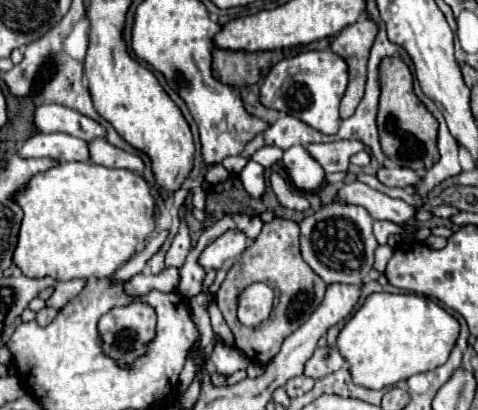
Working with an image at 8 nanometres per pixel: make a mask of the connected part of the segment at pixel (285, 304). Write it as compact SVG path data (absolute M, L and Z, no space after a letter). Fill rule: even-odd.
M277 216L263 226L255 242L231 266L227 278L223 280L219 292L215 294L215 302L223 312L227 326L235 334L237 348L243 350L253 362L267 364L279 352L283 340L291 332L295 332L303 322L309 320L313 310L323 302L325 290L327 290L325 282L321 282L321 278L317 278L317 274L313 274L313 270L309 270L309 264L305 264L305 260L301 258L299 224ZM253 282L264 282L271 286L275 291L275 300L269 320L265 320L257 328L247 328L237 320L237 298L241 290L245 290L245 286Z

